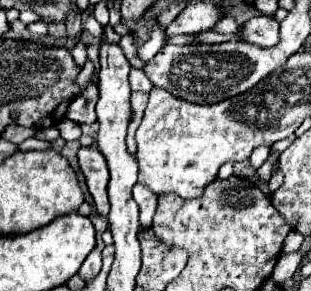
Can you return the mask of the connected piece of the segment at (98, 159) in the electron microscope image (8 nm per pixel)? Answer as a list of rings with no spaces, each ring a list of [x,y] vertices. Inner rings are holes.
[[[91,144],[87,148],[79,148],[79,166],[85,174],[89,192],[95,200],[95,208],[101,216],[109,214],[109,198],[107,198],[107,182],[109,182],[109,170],[105,156],[97,150],[97,144]]]

